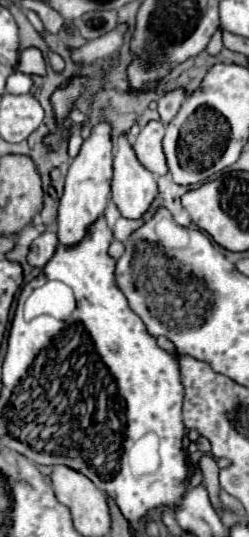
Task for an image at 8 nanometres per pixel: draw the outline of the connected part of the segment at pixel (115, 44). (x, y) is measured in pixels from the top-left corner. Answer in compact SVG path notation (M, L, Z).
M120 23L110 33L98 37L96 41L90 41L90 47L84 47L84 49L76 51L74 53L74 59L76 61L82 61L82 63L94 63L98 59L108 57L110 53L114 53L114 51L118 51L122 47L126 31L128 31L128 23Z

